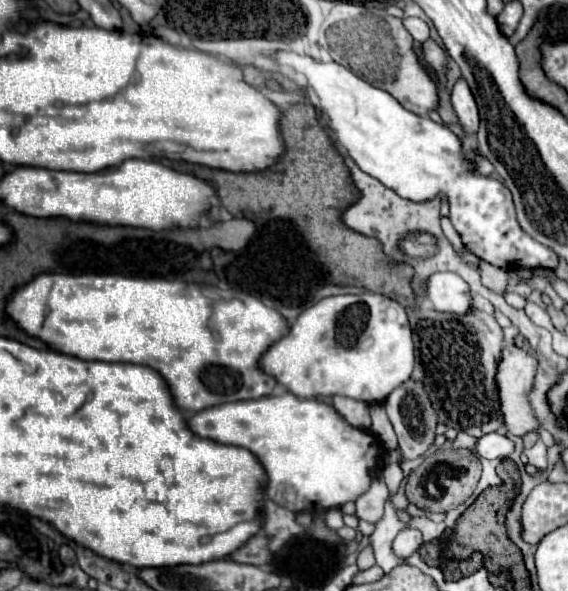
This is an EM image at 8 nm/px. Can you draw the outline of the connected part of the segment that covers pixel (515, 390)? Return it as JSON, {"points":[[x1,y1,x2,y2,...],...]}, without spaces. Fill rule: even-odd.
{"points":[[516,346,502,348,500,364,496,368,496,388,498,388,498,400,500,400,500,412,504,418,504,428,512,436,524,436,526,432,532,432,540,426,528,406,528,400,526,400,526,394,528,394,532,380,534,380,534,372,536,372,536,358,534,356,526,354,524,350,520,350]]}

